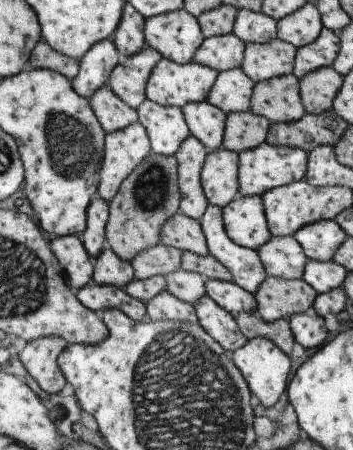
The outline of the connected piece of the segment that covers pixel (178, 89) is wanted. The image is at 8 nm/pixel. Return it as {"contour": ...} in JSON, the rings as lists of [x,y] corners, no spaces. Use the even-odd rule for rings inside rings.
{"contour":[[[166,58],[160,59],[154,67],[145,89],[146,98],[153,103],[164,107],[182,108],[188,103],[202,103],[207,101],[210,89],[216,83],[219,73],[210,67],[199,65],[194,61],[186,64],[178,64]]]}

